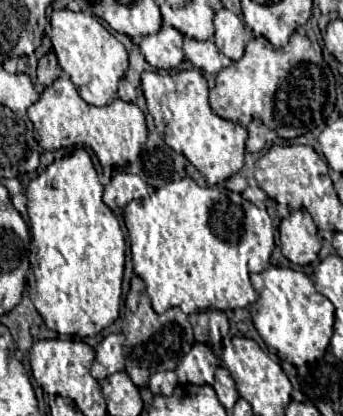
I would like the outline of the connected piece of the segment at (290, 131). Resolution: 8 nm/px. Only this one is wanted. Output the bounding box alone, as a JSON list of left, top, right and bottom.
[209,32,327,140]

